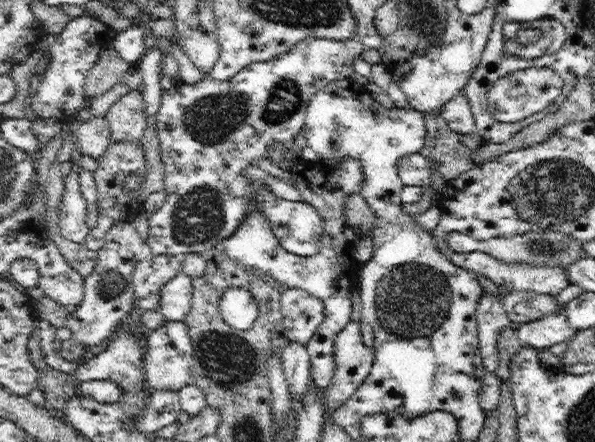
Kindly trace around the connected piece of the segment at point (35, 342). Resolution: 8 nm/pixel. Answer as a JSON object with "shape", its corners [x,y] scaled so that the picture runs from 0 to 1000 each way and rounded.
{"shape":[[[64,749],[54,758],[45,783],[45,796],[62,837],[62,878],[72,885],[76,898],[72,923],[87,943],[97,943],[111,962],[119,962],[118,950],[108,941],[108,925],[111,925],[111,912],[126,891],[126,880],[136,864],[128,855],[126,844],[106,844],[81,826],[69,790],[69,765]]]}

